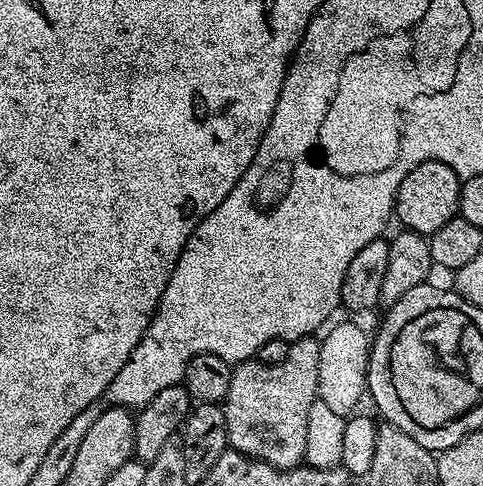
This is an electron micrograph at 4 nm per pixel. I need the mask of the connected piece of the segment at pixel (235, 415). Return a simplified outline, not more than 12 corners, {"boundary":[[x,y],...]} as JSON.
{"boundary":[[320,339],[232,369],[230,449],[294,470],[319,398]]}

